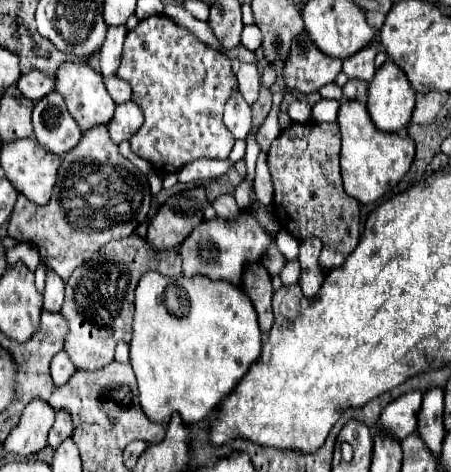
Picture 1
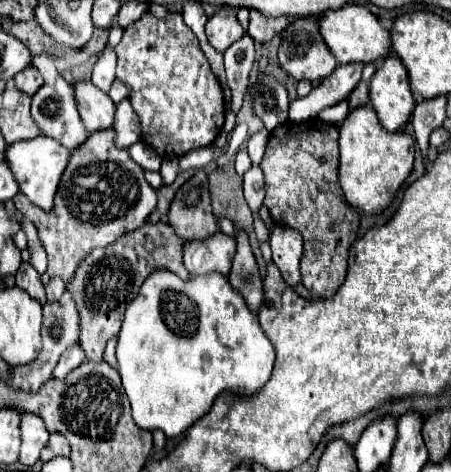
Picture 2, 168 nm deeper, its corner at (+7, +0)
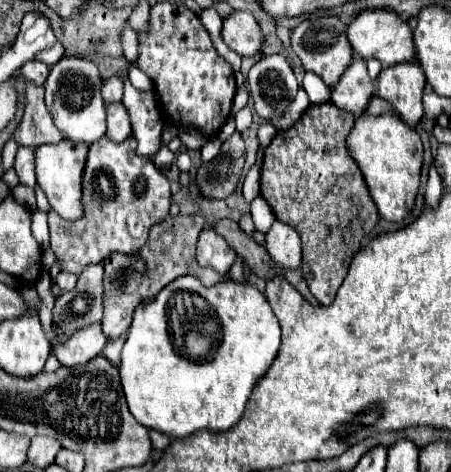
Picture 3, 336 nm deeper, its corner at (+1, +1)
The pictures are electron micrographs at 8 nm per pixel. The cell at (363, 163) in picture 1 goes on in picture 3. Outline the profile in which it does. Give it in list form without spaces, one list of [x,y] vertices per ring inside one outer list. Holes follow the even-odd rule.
[[[384,114],[378,118],[360,116],[348,136],[348,150],[362,168],[380,216],[390,222],[402,222],[412,212],[420,186],[424,148],[418,132],[396,114]]]

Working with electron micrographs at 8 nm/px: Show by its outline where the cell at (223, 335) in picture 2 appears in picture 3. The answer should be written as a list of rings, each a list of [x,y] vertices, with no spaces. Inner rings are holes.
[[[194,276],[176,278],[134,312],[134,322],[122,348],[118,366],[126,404],[142,426],[158,430],[170,438],[184,438],[200,430],[230,430],[230,426],[234,426],[242,416],[254,382],[258,382],[258,378],[262,378],[262,374],[270,368],[270,362],[274,362],[278,348],[280,324],[266,296],[256,286],[226,280],[204,288]],[[192,294],[198,294],[206,302],[208,312],[202,316],[204,320],[196,320],[196,310],[190,304]]]

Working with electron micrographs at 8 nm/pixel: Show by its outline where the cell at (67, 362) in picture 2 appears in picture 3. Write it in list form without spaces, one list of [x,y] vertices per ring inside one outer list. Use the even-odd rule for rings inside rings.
[[[88,324],[80,328],[72,338],[66,342],[60,342],[52,348],[52,354],[64,364],[64,366],[78,366],[86,364],[92,358],[96,358],[104,346],[106,346],[106,336],[100,324]]]

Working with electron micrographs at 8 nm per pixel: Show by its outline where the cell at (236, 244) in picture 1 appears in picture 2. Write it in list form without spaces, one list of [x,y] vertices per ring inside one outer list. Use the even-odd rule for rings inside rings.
[[[216,233],[200,241],[190,241],[184,245],[184,267],[190,275],[210,275],[214,271],[228,275],[234,251],[234,237],[224,233]]]

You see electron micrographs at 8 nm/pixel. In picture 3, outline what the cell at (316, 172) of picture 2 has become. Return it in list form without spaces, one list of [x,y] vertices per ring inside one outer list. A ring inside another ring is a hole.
[[[330,102],[310,106],[300,116],[296,126],[276,132],[274,140],[264,150],[264,162],[262,162],[260,194],[270,204],[276,220],[280,220],[282,224],[288,224],[290,228],[298,232],[302,242],[300,268],[302,268],[304,280],[312,296],[324,306],[334,302],[336,292],[348,274],[348,266],[354,254],[360,250],[362,238],[368,232],[372,232],[378,222],[378,210],[364,184],[364,176],[346,148],[346,138],[354,126],[354,120],[356,118],[350,112],[338,110]]]

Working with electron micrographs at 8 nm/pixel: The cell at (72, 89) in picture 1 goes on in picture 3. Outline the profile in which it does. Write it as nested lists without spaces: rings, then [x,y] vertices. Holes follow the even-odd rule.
[[[122,102],[106,106],[106,114],[108,114],[108,132],[106,132],[106,136],[110,140],[124,142],[126,138],[132,136],[130,116],[128,116],[128,110],[126,110],[126,106]]]

